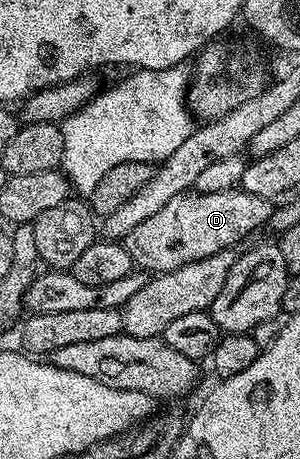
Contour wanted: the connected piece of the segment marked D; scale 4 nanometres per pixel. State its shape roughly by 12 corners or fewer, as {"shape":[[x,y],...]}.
{"shape":[[239,188],[169,198],[121,243],[136,269],[177,270],[242,245],[272,201]]}

